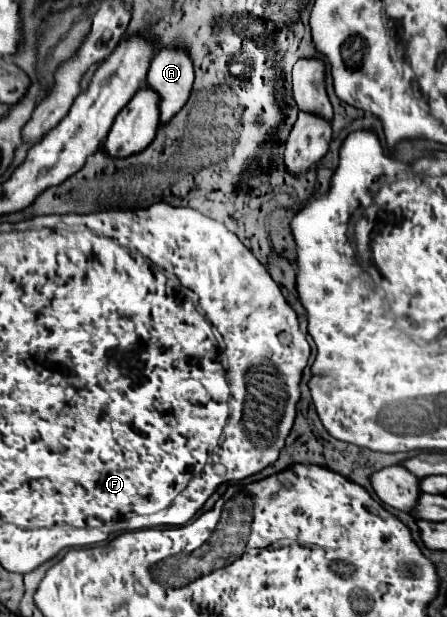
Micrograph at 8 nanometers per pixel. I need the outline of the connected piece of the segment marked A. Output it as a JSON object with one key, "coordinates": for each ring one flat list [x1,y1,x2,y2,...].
{"coordinates":[[163,46,153,56,147,84,161,94,161,122,167,122,177,114,191,92,193,86,193,62,187,48]]}

